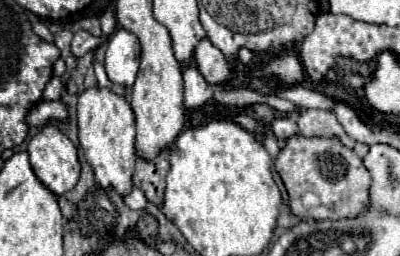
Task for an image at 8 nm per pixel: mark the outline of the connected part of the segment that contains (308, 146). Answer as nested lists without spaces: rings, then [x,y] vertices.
[[[294,135],[286,141],[286,147],[280,151],[276,159],[276,171],[282,177],[286,191],[290,195],[290,209],[292,213],[302,221],[318,221],[318,219],[348,219],[358,213],[362,213],[368,203],[368,185],[370,185],[370,173],[362,165],[362,159],[348,147],[340,143],[336,137],[304,137]]]

